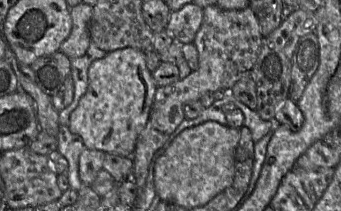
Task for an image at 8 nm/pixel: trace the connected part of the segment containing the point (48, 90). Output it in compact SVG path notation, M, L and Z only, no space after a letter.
M55 52L34 61L30 68L39 87L48 95L54 95L71 74L71 59L62 52Z

